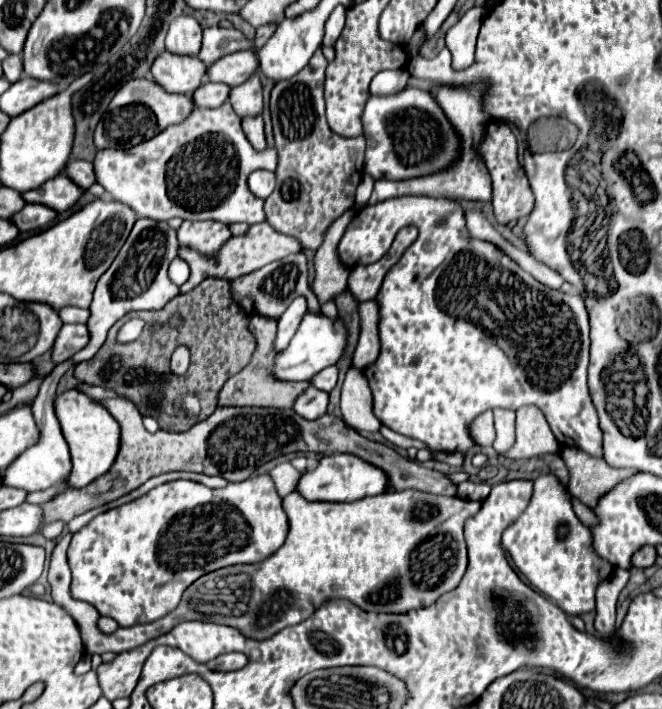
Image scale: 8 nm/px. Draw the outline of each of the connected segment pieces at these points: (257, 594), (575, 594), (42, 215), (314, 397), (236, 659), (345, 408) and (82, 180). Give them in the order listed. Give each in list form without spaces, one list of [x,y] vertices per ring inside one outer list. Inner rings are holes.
[[[404,490],[404,492],[386,492],[380,496],[368,496],[350,504],[338,504],[338,502],[308,502],[300,492],[292,492],[284,498],[284,510],[288,512],[290,520],[290,532],[280,550],[276,550],[270,558],[258,564],[246,564],[246,566],[226,566],[214,572],[204,574],[196,582],[192,582],[182,602],[176,610],[166,614],[164,618],[150,622],[150,624],[138,624],[130,628],[118,628],[112,634],[104,634],[98,628],[98,610],[82,600],[76,600],[70,592],[72,586],[72,574],[66,562],[66,548],[70,544],[72,534],[66,532],[58,538],[50,568],[48,568],[48,582],[52,588],[52,598],[58,606],[66,608],[66,612],[76,620],[82,636],[82,644],[90,654],[102,654],[102,652],[126,652],[140,644],[146,644],[152,638],[158,638],[172,630],[182,620],[202,620],[202,622],[214,622],[214,624],[226,624],[232,628],[238,628],[244,636],[262,640],[270,638],[272,634],[280,632],[286,626],[294,626],[302,622],[304,618],[310,618],[312,612],[318,610],[324,602],[332,598],[344,598],[354,602],[358,608],[366,612],[408,612],[412,608],[424,608],[434,604],[442,594],[454,590],[458,582],[462,580],[466,572],[466,544],[464,544],[464,522],[472,518],[484,500],[462,500],[462,498],[446,498],[446,496],[434,496],[428,492],[418,490]]]
[[[542,474],[534,480],[530,504],[522,516],[506,528],[502,546],[510,554],[516,570],[538,592],[556,600],[568,616],[594,611],[596,588],[602,580],[610,578],[614,570],[606,560],[592,552],[592,534],[574,514],[570,494],[554,474]],[[558,522],[566,522],[570,526],[564,542],[556,540]]]
[[[26,204],[26,208],[22,208],[18,214],[14,214],[12,222],[22,230],[22,232],[30,232],[30,230],[44,230],[48,228],[54,220],[56,220],[56,212],[44,204]]]
[[[310,386],[306,392],[302,392],[294,404],[294,410],[306,420],[316,420],[316,418],[324,416],[326,408],[328,408],[328,392],[318,390],[314,386]]]
[[[228,652],[220,654],[218,658],[208,662],[210,670],[240,670],[246,666],[246,656],[240,652]]]
[[[348,372],[342,384],[342,416],[348,426],[356,430],[376,432],[380,420],[372,416],[372,394],[362,372]]]
[[[70,160],[68,166],[66,166],[66,174],[76,184],[80,184],[80,188],[84,188],[84,190],[88,190],[96,182],[96,174],[94,174],[94,168],[92,168],[92,162],[86,162],[86,160]]]

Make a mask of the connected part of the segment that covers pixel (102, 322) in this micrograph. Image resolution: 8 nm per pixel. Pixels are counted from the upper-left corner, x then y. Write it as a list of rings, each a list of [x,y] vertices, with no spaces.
[[[138,218],[132,232],[128,234],[128,240],[120,248],[118,256],[114,258],[112,266],[100,276],[94,300],[90,304],[90,342],[84,350],[74,354],[68,360],[80,363],[82,360],[90,360],[98,348],[104,344],[104,338],[114,322],[118,322],[126,312],[130,310],[160,310],[164,308],[172,298],[180,294],[180,288],[170,282],[168,278],[168,264],[172,258],[176,258],[178,242],[176,242],[176,230],[172,230],[166,222],[156,222],[150,218]]]

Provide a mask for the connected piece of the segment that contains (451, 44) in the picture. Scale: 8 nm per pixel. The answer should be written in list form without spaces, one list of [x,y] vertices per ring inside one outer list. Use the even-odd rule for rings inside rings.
[[[470,8],[448,32],[446,48],[452,52],[452,68],[464,70],[474,60],[474,46],[478,38],[480,24],[486,16],[484,8]]]

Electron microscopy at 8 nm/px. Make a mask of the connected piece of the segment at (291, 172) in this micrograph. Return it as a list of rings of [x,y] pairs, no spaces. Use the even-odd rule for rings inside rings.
[[[322,46],[312,54],[312,60],[306,68],[302,68],[296,76],[282,80],[274,84],[272,98],[270,98],[270,112],[272,112],[272,124],[274,124],[274,140],[278,148],[278,170],[276,170],[276,188],[266,198],[264,210],[268,224],[282,232],[290,234],[300,240],[302,248],[320,248],[320,240],[324,240],[324,232],[328,230],[328,224],[342,216],[346,210],[354,206],[354,194],[364,174],[364,154],[366,154],[366,140],[362,136],[358,138],[344,138],[336,136],[326,122],[324,114],[324,70],[328,62],[322,54]]]

